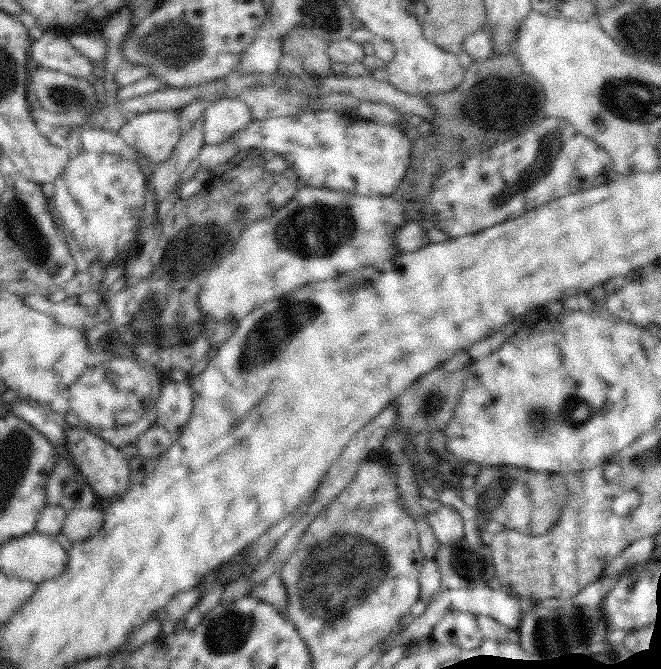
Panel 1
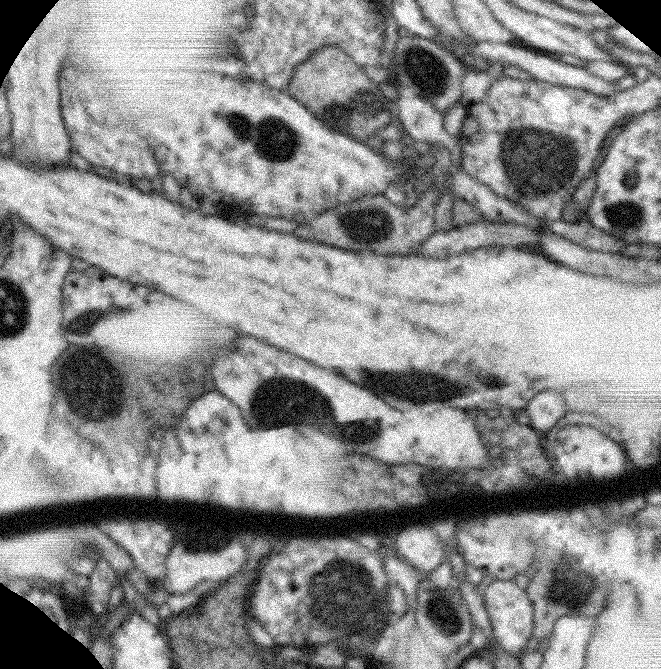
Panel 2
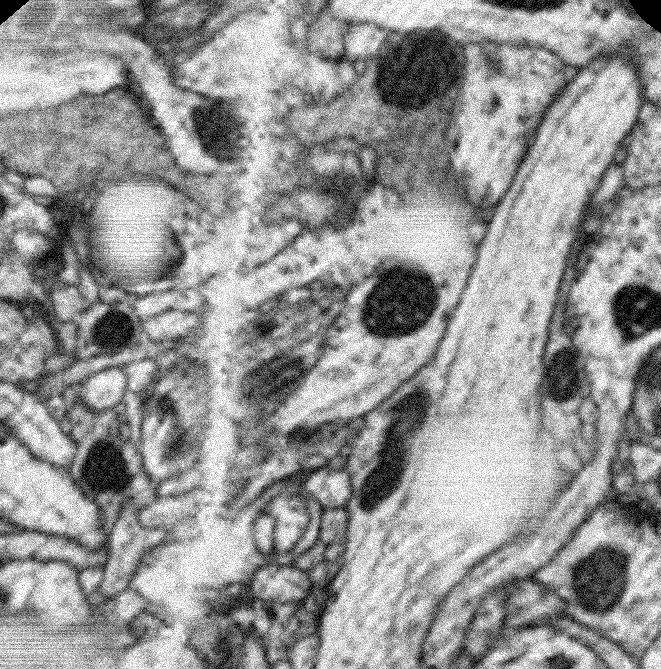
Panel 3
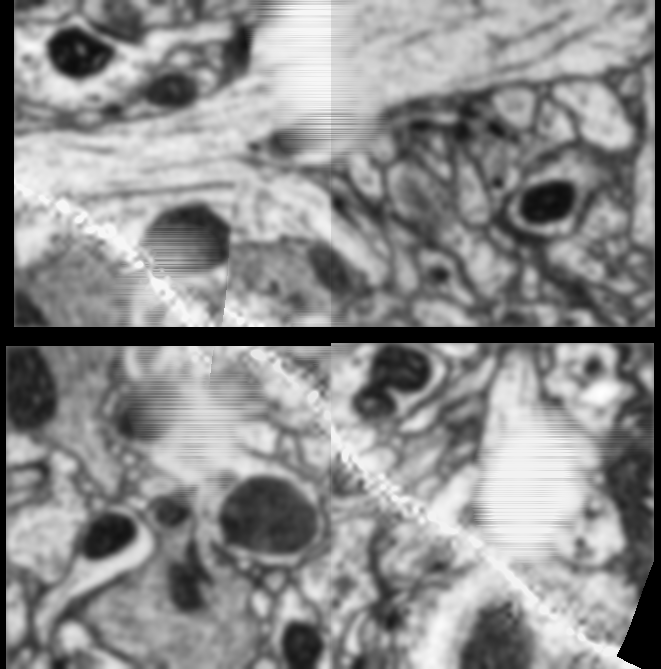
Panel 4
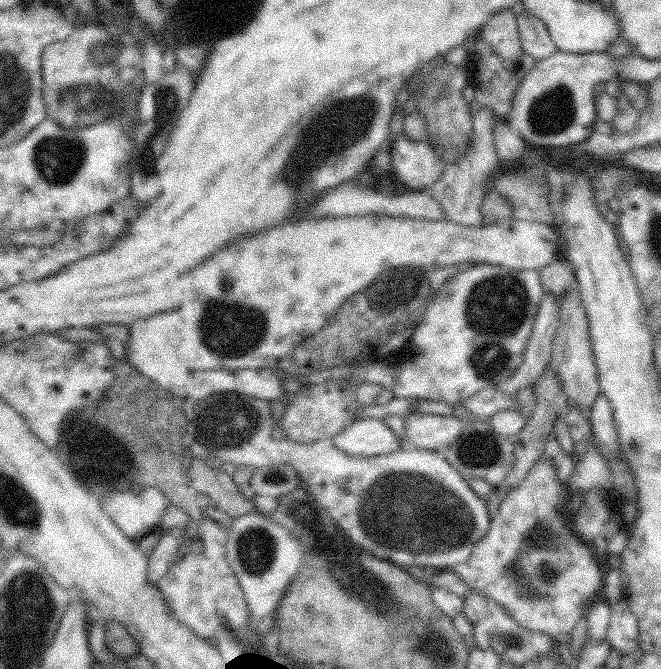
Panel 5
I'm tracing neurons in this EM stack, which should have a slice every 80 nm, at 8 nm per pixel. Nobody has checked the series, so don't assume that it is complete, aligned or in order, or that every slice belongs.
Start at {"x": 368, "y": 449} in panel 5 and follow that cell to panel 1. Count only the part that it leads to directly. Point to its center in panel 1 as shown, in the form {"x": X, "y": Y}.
{"x": 224, "y": 117}

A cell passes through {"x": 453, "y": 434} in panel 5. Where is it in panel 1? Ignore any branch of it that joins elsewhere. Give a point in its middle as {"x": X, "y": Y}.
{"x": 155, "y": 132}

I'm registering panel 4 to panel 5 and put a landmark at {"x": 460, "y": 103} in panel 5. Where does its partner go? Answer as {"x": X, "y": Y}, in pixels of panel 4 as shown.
{"x": 436, "y": 155}

